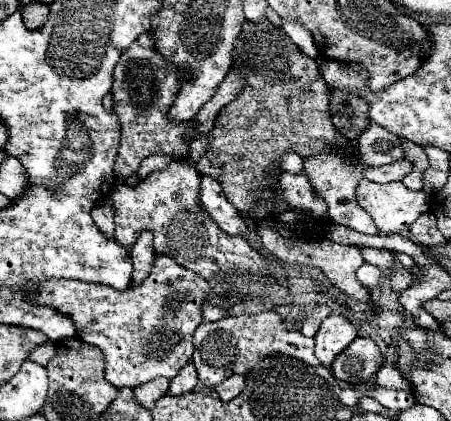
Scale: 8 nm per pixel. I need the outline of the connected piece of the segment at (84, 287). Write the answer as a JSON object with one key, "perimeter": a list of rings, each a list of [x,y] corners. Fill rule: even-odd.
{"perimeter":[[[159,255],[155,259],[151,275],[141,285],[131,285],[127,291],[115,291],[107,285],[83,283],[83,281],[47,281],[43,289],[35,295],[41,305],[55,307],[57,311],[73,317],[79,337],[85,343],[97,345],[105,353],[105,379],[115,387],[137,387],[159,375],[173,379],[179,369],[193,355],[193,333],[197,325],[203,323],[203,305],[213,295],[213,287],[207,285],[203,277],[197,277],[193,271],[183,269],[171,257]]]}

